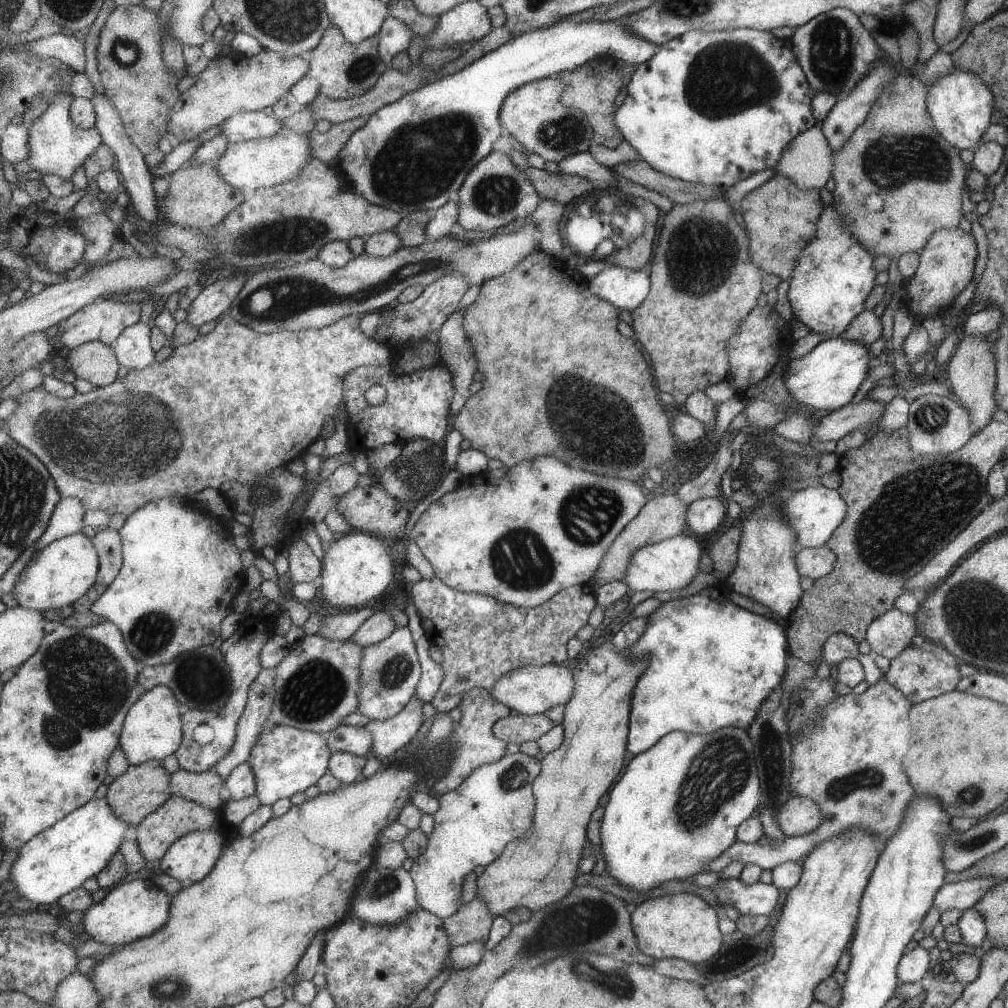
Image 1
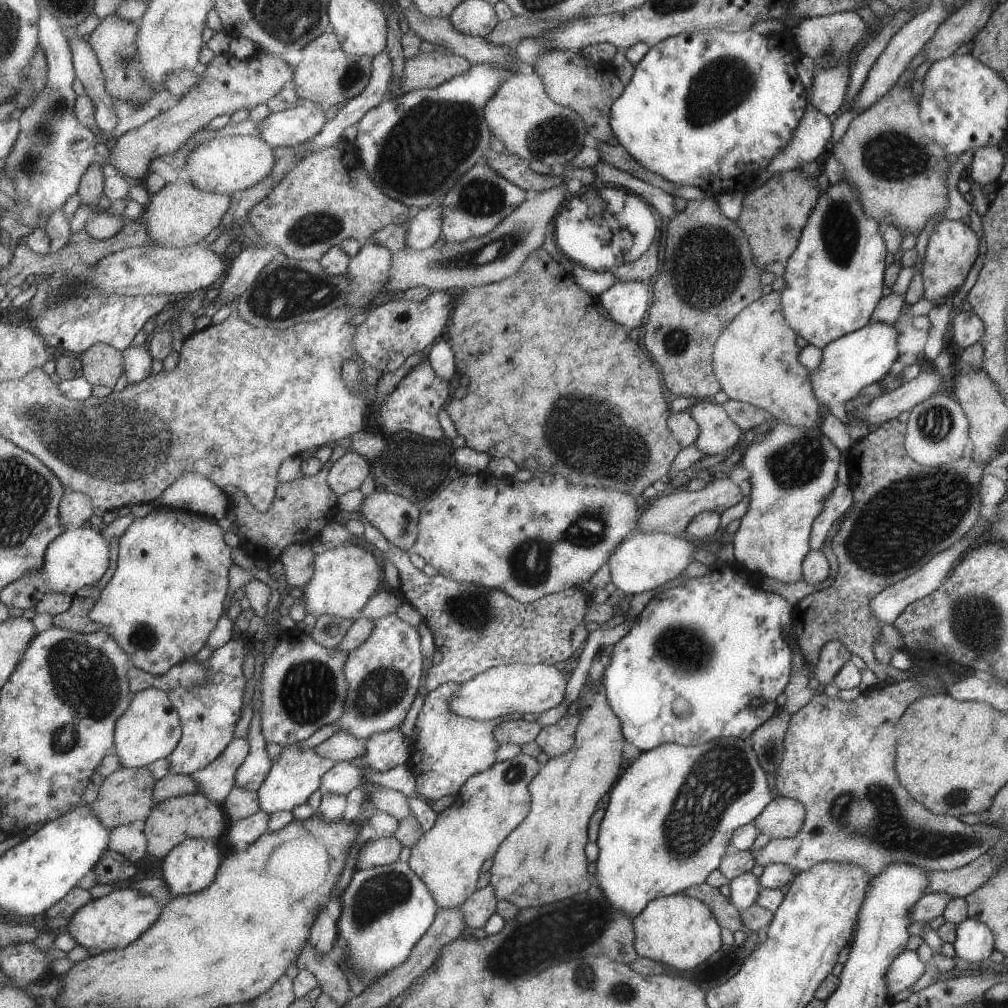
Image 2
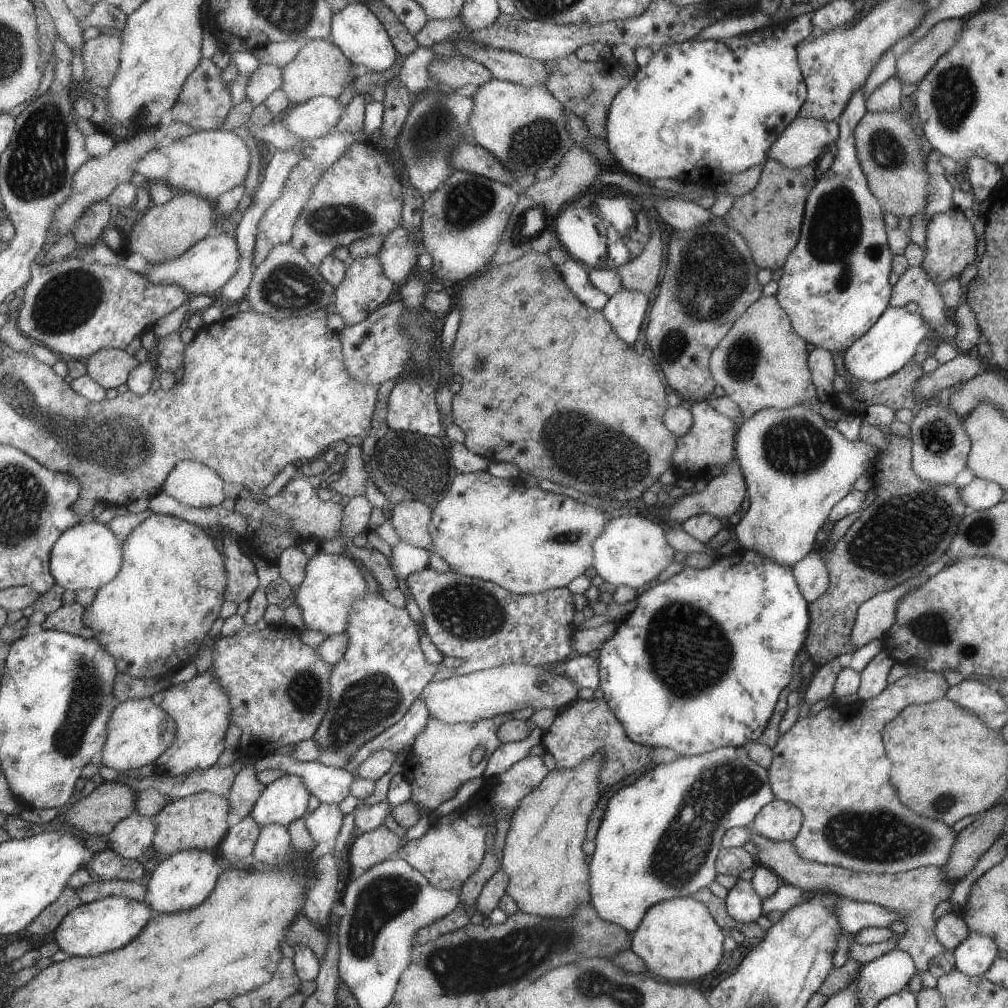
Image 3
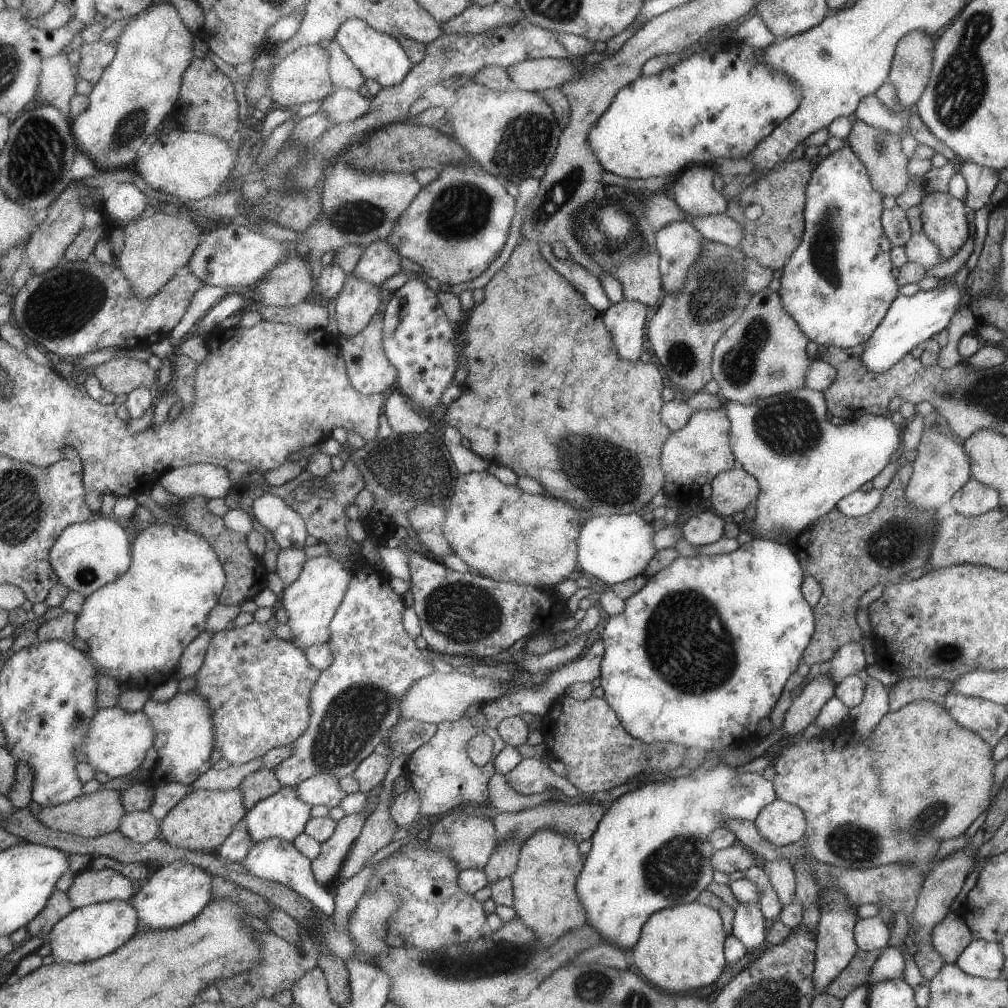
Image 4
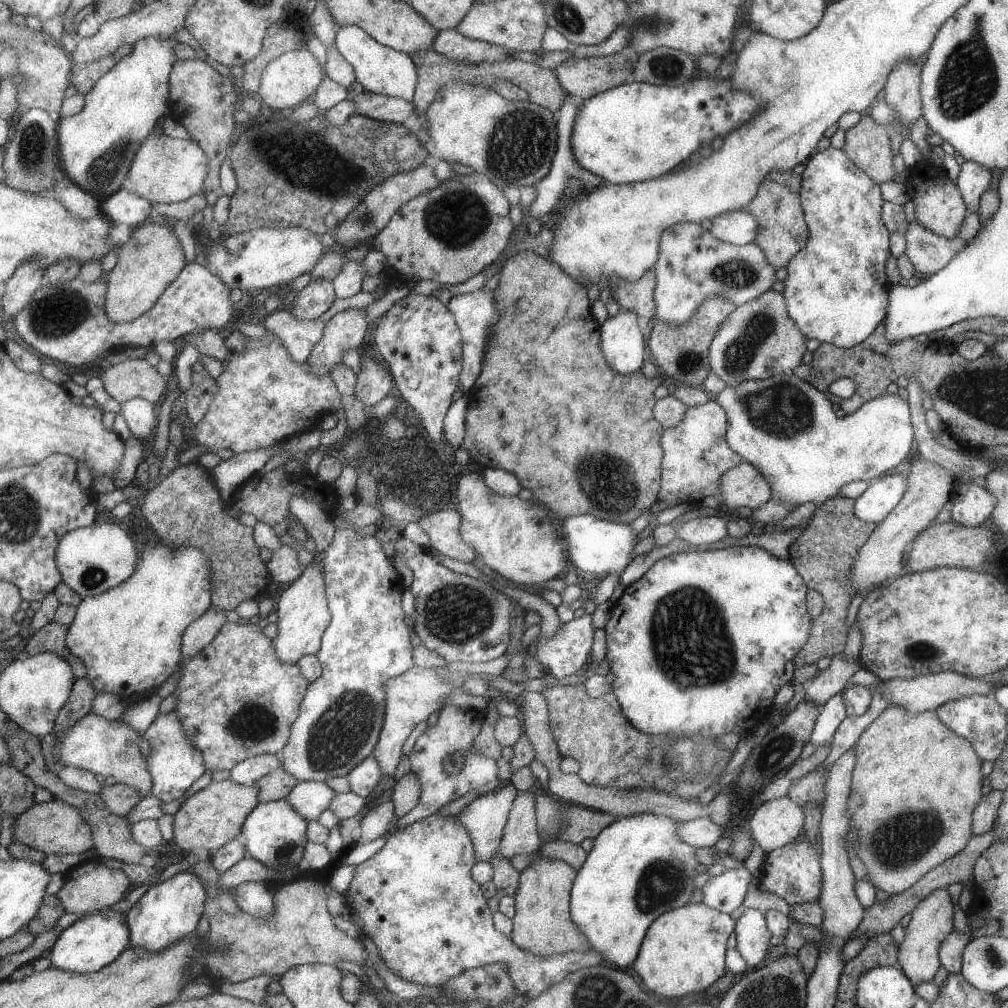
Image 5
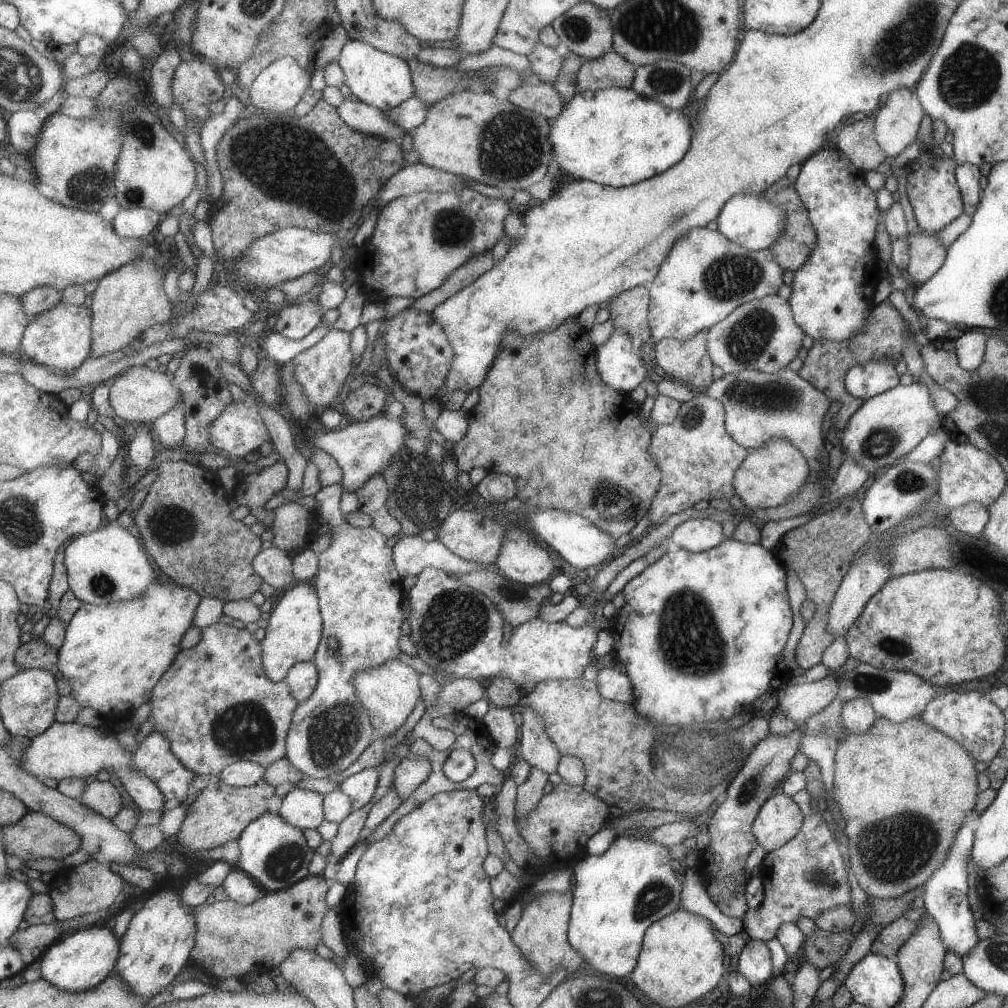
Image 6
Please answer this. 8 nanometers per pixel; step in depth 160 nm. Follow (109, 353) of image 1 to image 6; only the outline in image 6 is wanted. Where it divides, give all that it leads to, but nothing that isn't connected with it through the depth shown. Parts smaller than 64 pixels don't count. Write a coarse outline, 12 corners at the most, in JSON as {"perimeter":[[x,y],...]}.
{"perimeter":[[146,365],[109,384],[115,412],[152,425],[183,401],[173,378]]}

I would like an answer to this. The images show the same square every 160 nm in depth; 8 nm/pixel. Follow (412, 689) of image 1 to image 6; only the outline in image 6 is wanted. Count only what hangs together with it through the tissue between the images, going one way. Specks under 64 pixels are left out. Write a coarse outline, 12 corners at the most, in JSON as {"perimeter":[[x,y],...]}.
{"perimeter":[[315,494],[332,543],[314,585],[324,632],[315,692],[288,757],[347,770],[378,733],[361,671],[399,660],[406,594],[394,547]]}

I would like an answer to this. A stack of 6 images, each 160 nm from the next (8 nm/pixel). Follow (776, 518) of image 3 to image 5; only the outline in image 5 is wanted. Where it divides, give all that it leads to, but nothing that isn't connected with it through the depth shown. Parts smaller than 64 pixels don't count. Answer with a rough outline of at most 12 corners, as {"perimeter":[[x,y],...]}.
{"perimeter":[[807,381],[724,387],[728,446],[771,499],[815,506],[897,469],[887,393],[835,416]]}

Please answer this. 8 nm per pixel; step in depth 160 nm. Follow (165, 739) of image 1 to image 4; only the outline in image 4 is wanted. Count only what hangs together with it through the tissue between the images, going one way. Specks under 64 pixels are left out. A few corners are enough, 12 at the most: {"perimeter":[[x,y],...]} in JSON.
{"perimeter":[[144,710],[93,717],[83,752],[114,779],[139,770],[156,730]]}

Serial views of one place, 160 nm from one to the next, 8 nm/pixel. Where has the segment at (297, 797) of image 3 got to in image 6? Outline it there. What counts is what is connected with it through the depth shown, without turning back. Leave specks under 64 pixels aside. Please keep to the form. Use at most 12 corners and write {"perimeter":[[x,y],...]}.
{"perimeter":[[276,806],[237,841],[265,892],[310,875],[314,848]]}

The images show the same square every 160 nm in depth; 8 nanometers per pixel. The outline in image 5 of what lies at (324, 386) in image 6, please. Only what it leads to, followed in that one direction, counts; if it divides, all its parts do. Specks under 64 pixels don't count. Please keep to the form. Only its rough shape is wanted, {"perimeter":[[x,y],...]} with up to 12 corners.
{"perimeter":[[368,310],[338,312],[307,361],[329,375],[369,330]]}

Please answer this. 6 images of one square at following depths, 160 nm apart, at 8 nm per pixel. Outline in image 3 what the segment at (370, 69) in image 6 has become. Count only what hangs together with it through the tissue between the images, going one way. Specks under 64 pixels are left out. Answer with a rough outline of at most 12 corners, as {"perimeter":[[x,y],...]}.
{"perimeter":[[363,2],[332,16],[332,38],[374,72],[400,56],[384,22]]}

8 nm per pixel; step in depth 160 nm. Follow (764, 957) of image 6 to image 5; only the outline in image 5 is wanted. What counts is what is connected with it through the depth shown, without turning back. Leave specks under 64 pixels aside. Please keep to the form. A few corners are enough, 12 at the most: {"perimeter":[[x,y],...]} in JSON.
{"perimeter":[[754,908],[735,916],[736,951],[755,968],[772,935],[764,913]]}

